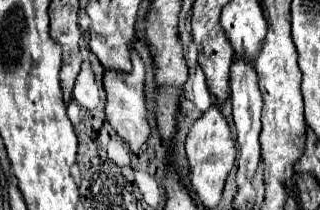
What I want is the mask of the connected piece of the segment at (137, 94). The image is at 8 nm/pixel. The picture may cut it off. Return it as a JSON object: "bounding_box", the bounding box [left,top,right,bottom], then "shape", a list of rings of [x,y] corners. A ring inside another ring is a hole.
{"bounding_box":[103,51,151,153],"shape":[[[137,51],[131,55],[133,69],[129,73],[115,73],[115,71],[105,71],[103,85],[107,93],[107,119],[111,127],[115,127],[117,135],[133,149],[133,153],[139,153],[141,145],[149,139],[151,127],[149,127],[149,111],[145,105],[145,65]]]}

